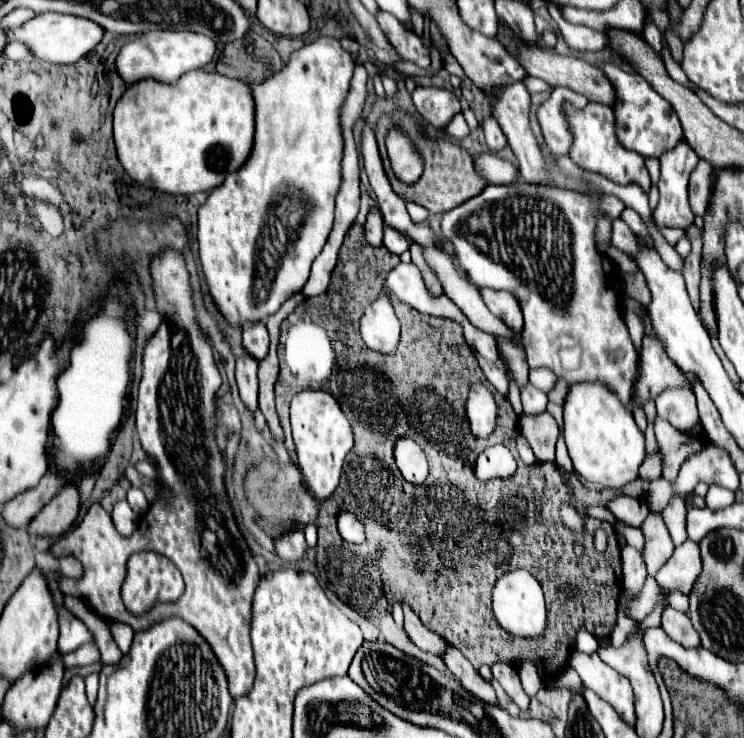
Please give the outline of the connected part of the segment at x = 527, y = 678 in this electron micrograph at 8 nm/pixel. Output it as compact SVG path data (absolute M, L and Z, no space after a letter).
M529 661L521 662L517 666L517 672L521 679L523 690L525 690L529 696L535 696L544 686L539 673L535 670L535 664Z

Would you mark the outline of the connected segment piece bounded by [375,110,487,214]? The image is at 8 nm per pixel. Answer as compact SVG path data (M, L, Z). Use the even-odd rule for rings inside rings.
M393 112L393 114L381 114L379 120L377 120L377 128L375 128L375 136L377 136L377 146L379 146L379 154L385 156L385 174L391 182L391 188L397 196L401 196L405 202L415 202L423 208L427 208L429 212L433 214L441 214L441 212L447 212L459 204L463 204L465 200L477 196L485 186L487 186L487 180L481 178L475 170L475 158L465 150L461 148L457 142L447 142L447 140L441 140L441 138L429 138L423 130L423 126L419 124L419 120L407 112ZM391 126L399 126L401 130L405 130L405 134L415 142L415 146L419 148L419 152L423 154L425 158L425 170L423 170L423 176L417 180L417 184L403 184L395 178L391 166L389 166L389 160L387 160L387 152L385 152L385 132L387 128Z

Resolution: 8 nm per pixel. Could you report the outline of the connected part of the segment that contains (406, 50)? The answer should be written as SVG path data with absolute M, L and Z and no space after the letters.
M379 12L377 22L379 22L385 38L389 40L389 44L397 50L401 60L413 62L419 68L429 68L429 50L425 48L423 40L417 34L405 30L399 24L399 20L395 16L389 16L387 12Z

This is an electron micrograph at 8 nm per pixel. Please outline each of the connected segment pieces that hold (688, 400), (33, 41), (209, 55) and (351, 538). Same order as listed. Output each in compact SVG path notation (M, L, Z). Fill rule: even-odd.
M665 388L655 398L657 414L681 432L691 432L699 422L697 402L691 388Z
M47 12L47 14L39 14L33 20L25 22L17 30L17 40L25 42L29 46L29 50L33 52L33 56L39 60L45 60L51 64L73 64L79 58L87 56L103 40L103 34L105 34L105 30L89 18Z
M153 30L147 32L147 36L139 36L131 42L127 42L119 56L117 56L117 72L121 72L121 78L129 84L143 80L143 78L155 78L161 82L177 82L185 72L203 68L213 60L217 52L217 42L205 34L197 32L173 32L173 30Z
M341 512L337 516L337 530L341 534L341 538L345 538L347 542L361 544L365 540L363 524L351 512Z

